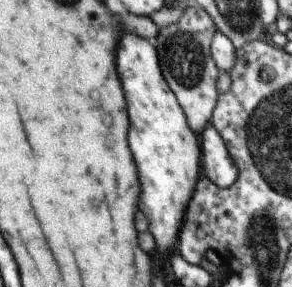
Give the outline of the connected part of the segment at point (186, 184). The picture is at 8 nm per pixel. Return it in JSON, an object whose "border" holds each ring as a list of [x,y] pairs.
{"border":[[[125,33],[119,39],[117,63],[123,91],[127,91],[127,107],[131,107],[131,151],[135,151],[139,183],[143,183],[139,209],[149,221],[157,249],[167,251],[175,243],[179,227],[183,229],[185,207],[190,206],[203,171],[200,137],[191,131],[181,102],[166,82],[154,42]]]}

